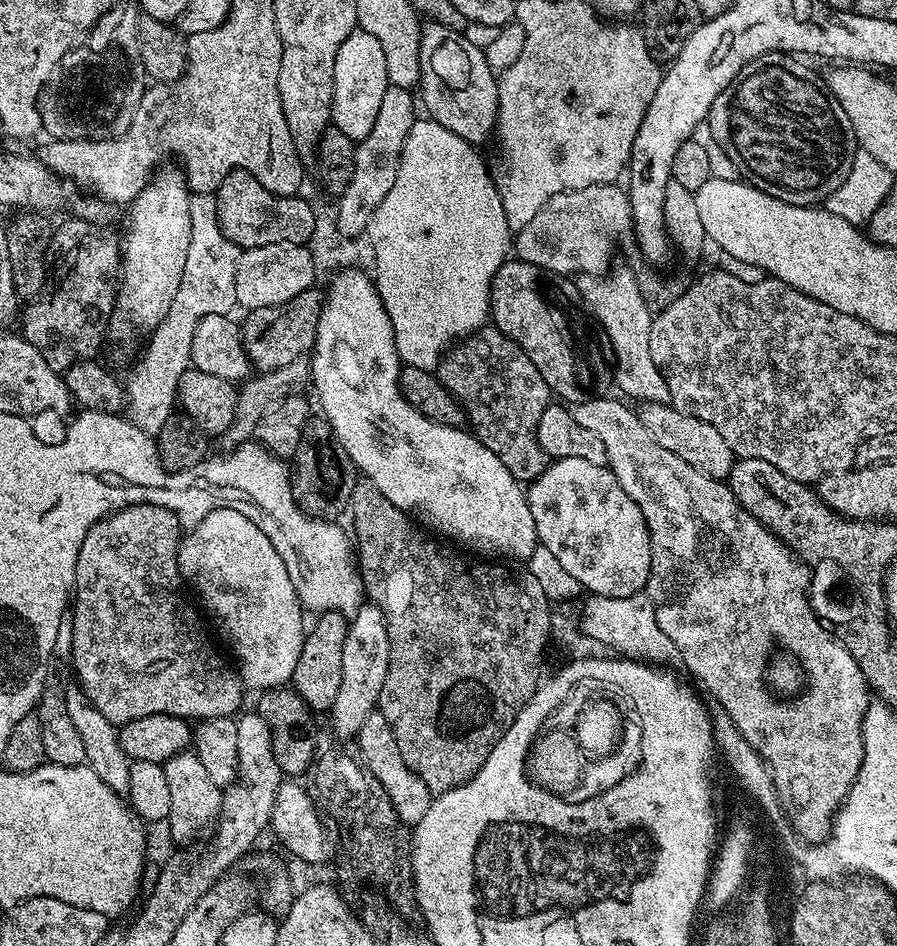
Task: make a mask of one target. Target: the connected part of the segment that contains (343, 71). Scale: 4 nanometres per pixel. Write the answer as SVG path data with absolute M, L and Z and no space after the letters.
M359 26L338 46L338 58L334 58L334 98L332 99L332 124L346 138L354 142L366 138L378 110L382 110L382 98L389 88L386 74L386 58L382 55L382 46L374 34L366 34Z

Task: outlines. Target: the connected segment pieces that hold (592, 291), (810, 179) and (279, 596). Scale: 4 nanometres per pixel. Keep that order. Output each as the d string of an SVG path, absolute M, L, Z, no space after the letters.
M614 272L598 276L580 274L575 277L575 281L585 309L595 321L597 319L600 322L610 340L615 387L620 388L627 399L632 398L645 403L669 403L669 387L650 355L653 311L649 311L644 305L644 296L640 293L635 278L628 272Z
M767 52L754 58L738 78L714 98L706 123L714 130L718 146L722 146L731 158L735 171L747 183L787 204L816 206L827 201L828 196L846 182L858 145L850 118L846 110L842 110L838 98L828 91L821 73L819 76L803 63L807 64L803 59L783 52Z
M216 508L181 535L178 566L181 577L187 583L189 580L193 590L200 595L205 608L203 611L208 611L224 631L236 655L235 663L241 681L249 689L255 690L287 685L294 674L294 666L298 666L298 654L302 654L306 623L294 582L290 582L290 573L286 571L286 562L282 562L282 554L274 550L274 542L270 542L270 538L266 538L266 534L258 530L258 526L250 522L246 514L233 508Z

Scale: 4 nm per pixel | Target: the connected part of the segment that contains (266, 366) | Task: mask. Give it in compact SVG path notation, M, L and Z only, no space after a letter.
M319 287L307 288L298 298L278 306L253 308L242 320L244 348L248 358L261 373L273 372L282 366L290 366L294 358L308 356L316 346L316 331L320 309L324 306L325 293Z

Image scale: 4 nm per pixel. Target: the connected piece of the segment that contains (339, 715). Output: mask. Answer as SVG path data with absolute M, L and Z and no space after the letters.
M361 603L348 621L346 642L342 646L342 684L338 686L338 694L330 709L332 728L338 735L355 737L362 722L366 722L366 718L370 718L370 714L377 711L389 662L390 644L386 618L377 604Z

